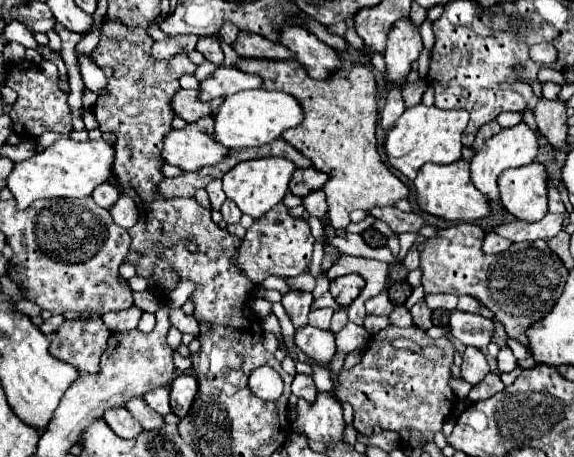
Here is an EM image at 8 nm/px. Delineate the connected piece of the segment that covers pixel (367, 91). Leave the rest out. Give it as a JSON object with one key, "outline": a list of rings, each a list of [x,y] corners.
{"outline":[[[243,57],[237,69],[245,73],[259,75],[263,79],[263,89],[277,89],[291,97],[295,97],[303,109],[303,121],[281,133],[291,147],[309,157],[313,169],[329,175],[323,191],[327,195],[329,205],[329,223],[335,229],[347,227],[349,213],[355,209],[373,209],[393,205],[399,199],[409,197],[409,189],[403,181],[399,181],[379,159],[375,127],[377,127],[377,83],[371,69],[365,65],[349,65],[343,63],[335,69],[329,79],[317,81],[311,79],[301,65],[293,59],[255,59]]]}

